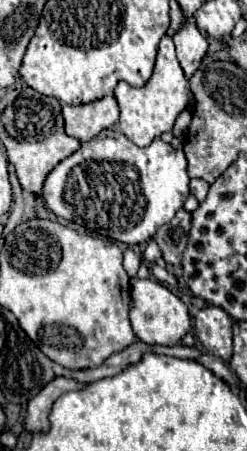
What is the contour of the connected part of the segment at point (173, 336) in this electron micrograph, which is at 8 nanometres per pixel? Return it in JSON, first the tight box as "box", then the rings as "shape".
{"box":[130,280,192,346],"shape":[[[136,280],[132,284],[132,308],[130,308],[130,320],[134,334],[144,344],[162,344],[162,346],[174,346],[178,344],[184,334],[190,330],[192,320],[188,314],[186,304],[174,296],[166,286],[154,280]]]}

